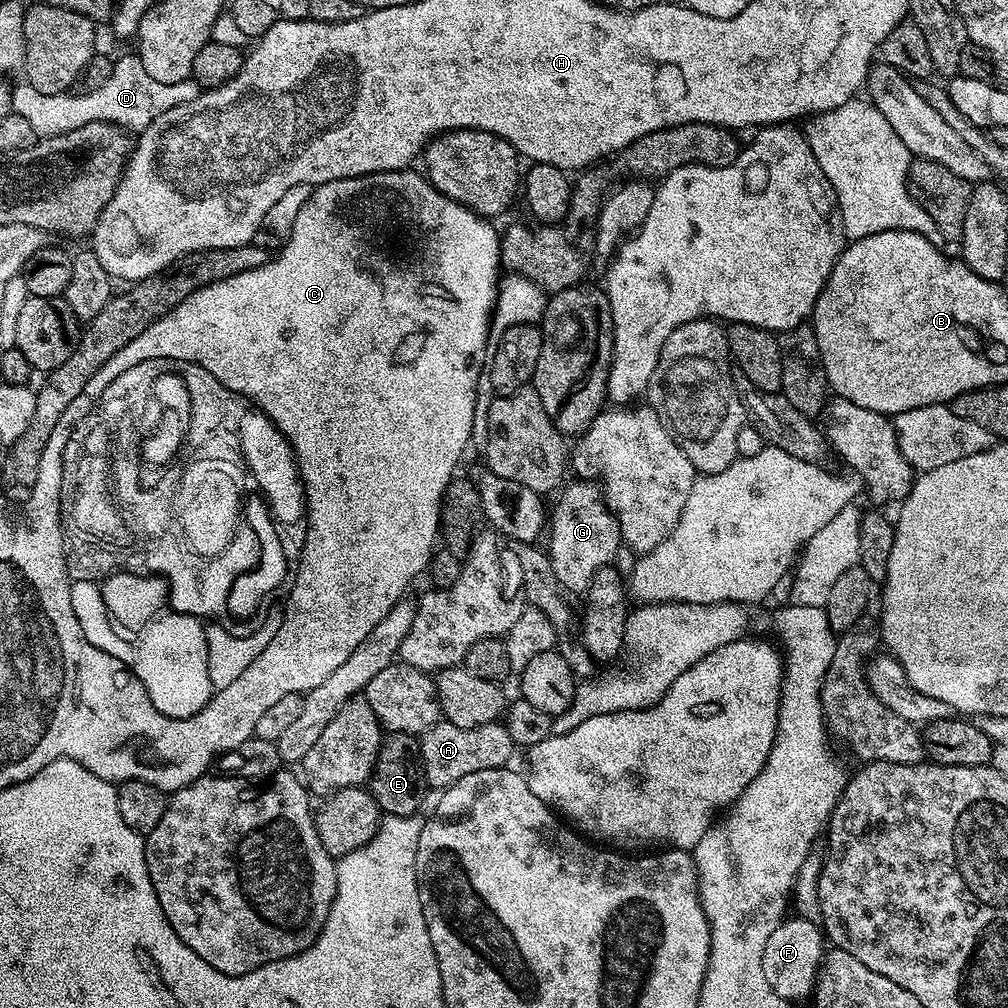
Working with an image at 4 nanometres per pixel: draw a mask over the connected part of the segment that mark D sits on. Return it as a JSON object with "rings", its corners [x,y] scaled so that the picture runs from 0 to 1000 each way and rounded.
{"rings":[[[129,54],[112,63],[109,77],[105,77],[101,85],[80,90],[80,95],[71,95],[67,91],[59,91],[57,95],[42,93],[27,81],[20,81],[12,87],[12,111],[26,117],[40,137],[65,133],[91,121],[115,123],[124,129],[142,129],[153,121],[153,117],[165,113],[165,109],[173,105],[188,101],[197,91],[199,87],[189,77],[173,84],[153,80],[145,73],[138,57]]]}

